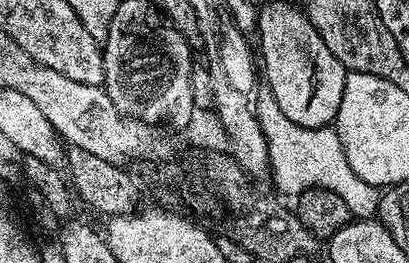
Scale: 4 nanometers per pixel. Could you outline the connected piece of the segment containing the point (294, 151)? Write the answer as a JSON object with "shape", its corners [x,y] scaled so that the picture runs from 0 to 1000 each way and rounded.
{"shape":[[[655,346],[638,350],[626,373],[626,449],[636,456],[641,513],[650,513],[660,688],[675,700],[677,738],[697,734],[707,757],[721,757],[743,719],[804,719],[846,768],[863,829],[900,833],[927,798],[932,722],[866,658],[819,487],[751,490],[699,452]]]}

